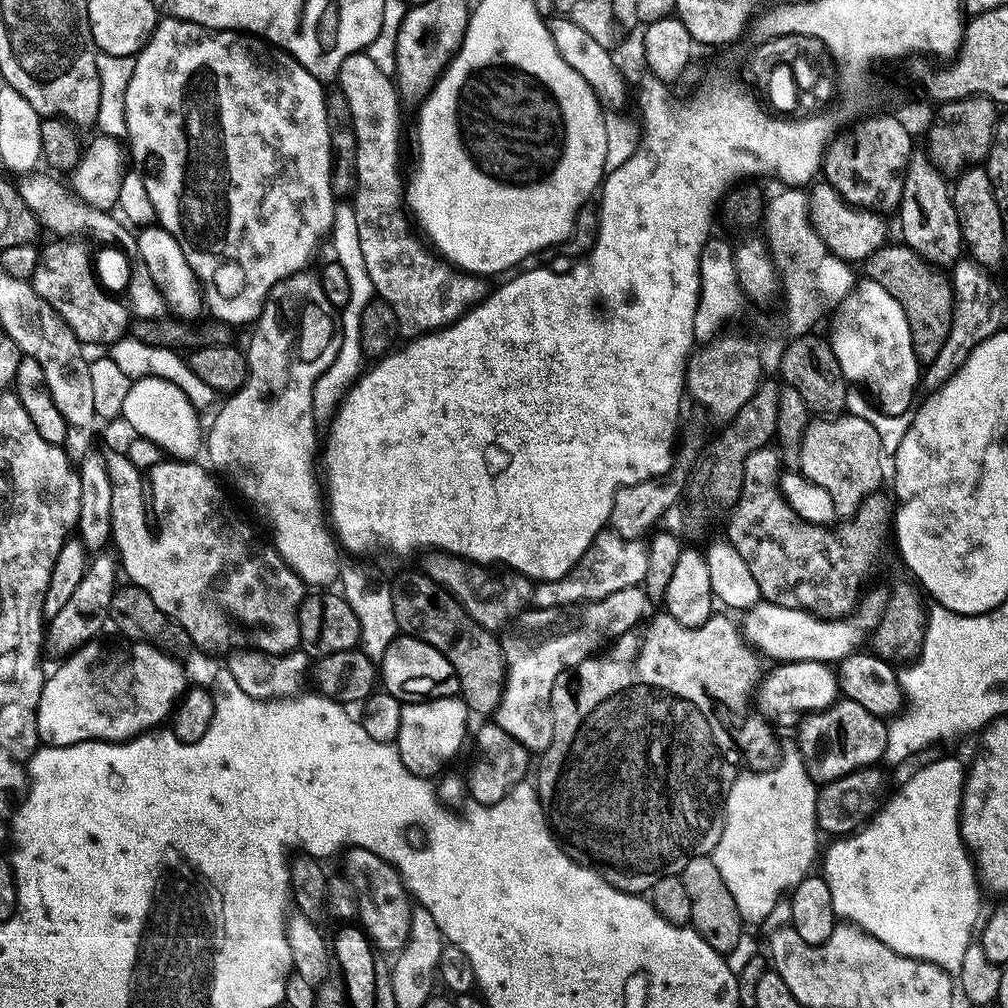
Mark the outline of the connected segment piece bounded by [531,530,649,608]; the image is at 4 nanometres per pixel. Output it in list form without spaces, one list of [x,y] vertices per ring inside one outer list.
[[[616,531],[599,532],[590,542],[586,554],[560,579],[539,581],[532,591],[531,603],[537,608],[550,608],[601,600],[622,588],[641,585],[649,568],[649,554],[643,539],[627,540]]]

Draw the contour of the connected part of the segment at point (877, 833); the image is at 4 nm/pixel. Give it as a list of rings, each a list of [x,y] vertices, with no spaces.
[[[951,758],[919,770],[910,782],[897,787],[888,801],[883,801],[879,811],[854,838],[840,838],[833,843],[836,845],[829,850],[822,869],[824,880],[830,886],[832,905],[841,921],[851,922],[868,932],[898,955],[936,964],[949,974],[959,973],[962,958],[968,945],[973,943],[981,919],[982,885],[960,837],[960,799],[964,797],[965,775],[965,765]]]

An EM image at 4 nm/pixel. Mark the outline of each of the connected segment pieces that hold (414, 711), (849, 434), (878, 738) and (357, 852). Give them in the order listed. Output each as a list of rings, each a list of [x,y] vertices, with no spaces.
[[[458,696],[444,699],[409,701],[404,704],[397,748],[403,764],[416,776],[432,777],[443,771],[442,766],[454,757],[466,736],[470,709]]]
[[[836,414],[831,418],[812,418],[804,430],[801,440],[801,464],[799,473],[830,494],[837,517],[851,518],[860,509],[860,503],[867,496],[873,495],[880,484],[880,479],[885,479],[886,464],[880,461],[880,440],[882,441],[881,429],[875,428],[864,416],[846,416]]]
[[[840,698],[820,712],[808,713],[799,721],[799,728],[800,733],[794,736],[795,743],[810,778],[820,786],[854,771],[873,767],[877,763],[875,760],[879,761],[886,750],[887,723],[853,700]]]
[[[349,847],[343,856],[342,875],[348,879],[356,895],[359,927],[363,928],[369,940],[381,953],[382,951],[391,954],[400,952],[408,943],[414,905],[408,889],[404,886],[404,879],[400,877],[393,864],[378,858],[378,854],[365,848]]]

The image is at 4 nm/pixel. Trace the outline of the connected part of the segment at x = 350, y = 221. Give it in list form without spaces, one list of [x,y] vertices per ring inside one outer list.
[[[337,203],[330,233],[331,240],[332,256],[336,262],[341,264],[342,269],[346,272],[346,279],[350,282],[350,300],[342,308],[340,349],[334,358],[334,362],[328,368],[327,375],[329,377],[333,376],[336,380],[341,380],[344,386],[351,386],[360,379],[362,369],[366,364],[366,357],[360,348],[360,319],[362,318],[362,310],[366,310],[366,306],[374,299],[370,274],[366,274],[366,261],[362,259],[362,245],[360,245],[358,239],[358,218],[354,218],[351,203]]]

